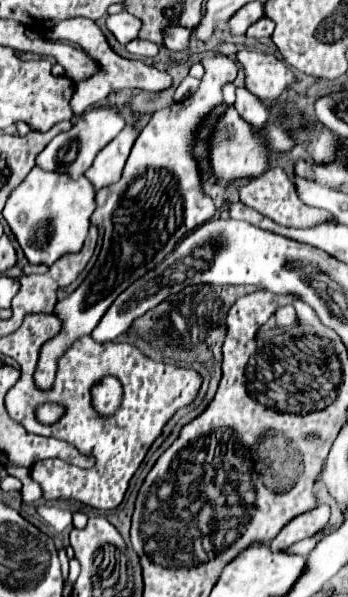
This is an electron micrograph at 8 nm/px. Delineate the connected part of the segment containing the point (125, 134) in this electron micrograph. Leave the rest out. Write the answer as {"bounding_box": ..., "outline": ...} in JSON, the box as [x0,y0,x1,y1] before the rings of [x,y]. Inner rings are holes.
{"bounding_box":[85,126,137,190],"outline":[[[127,126],[123,128],[123,132],[119,132],[115,140],[111,140],[107,148],[103,148],[101,154],[97,154],[93,166],[85,172],[87,180],[93,184],[95,190],[115,184],[121,178],[121,172],[123,172],[123,166],[125,166],[125,160],[129,156],[135,136],[137,136],[135,130]]]}

